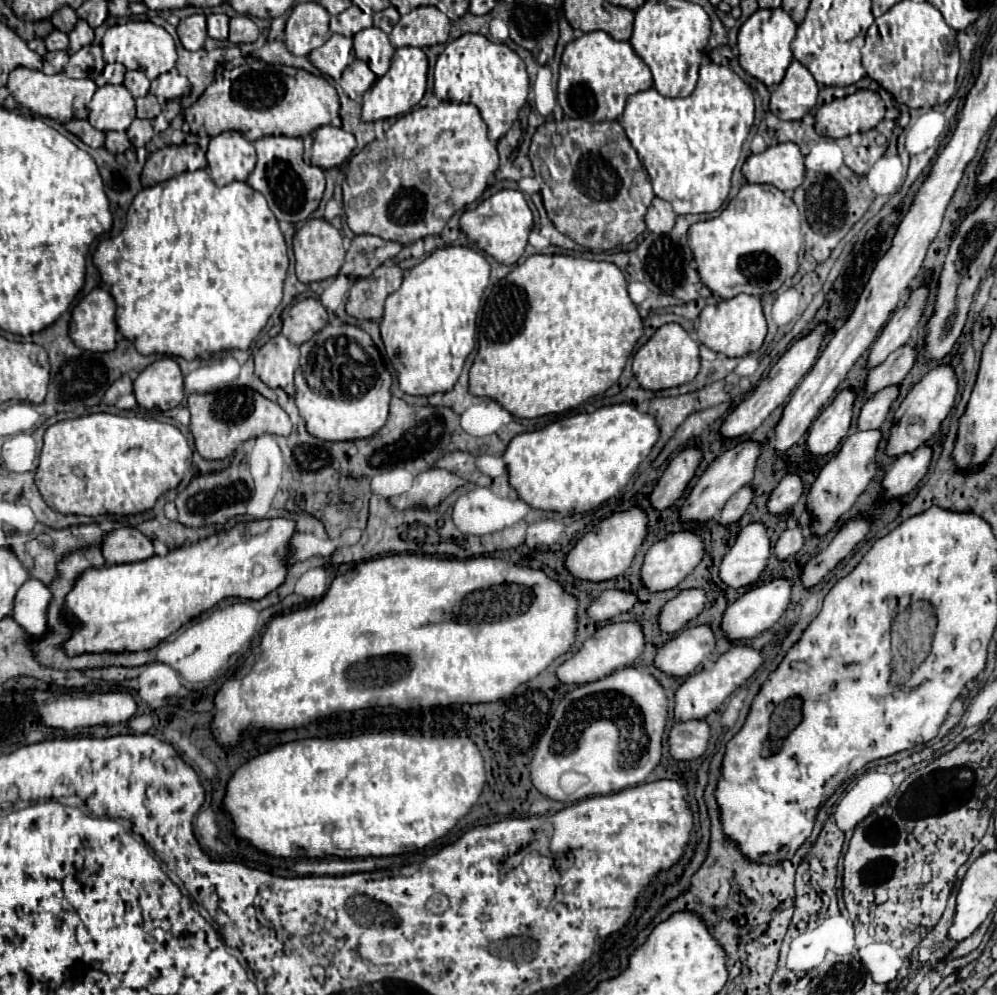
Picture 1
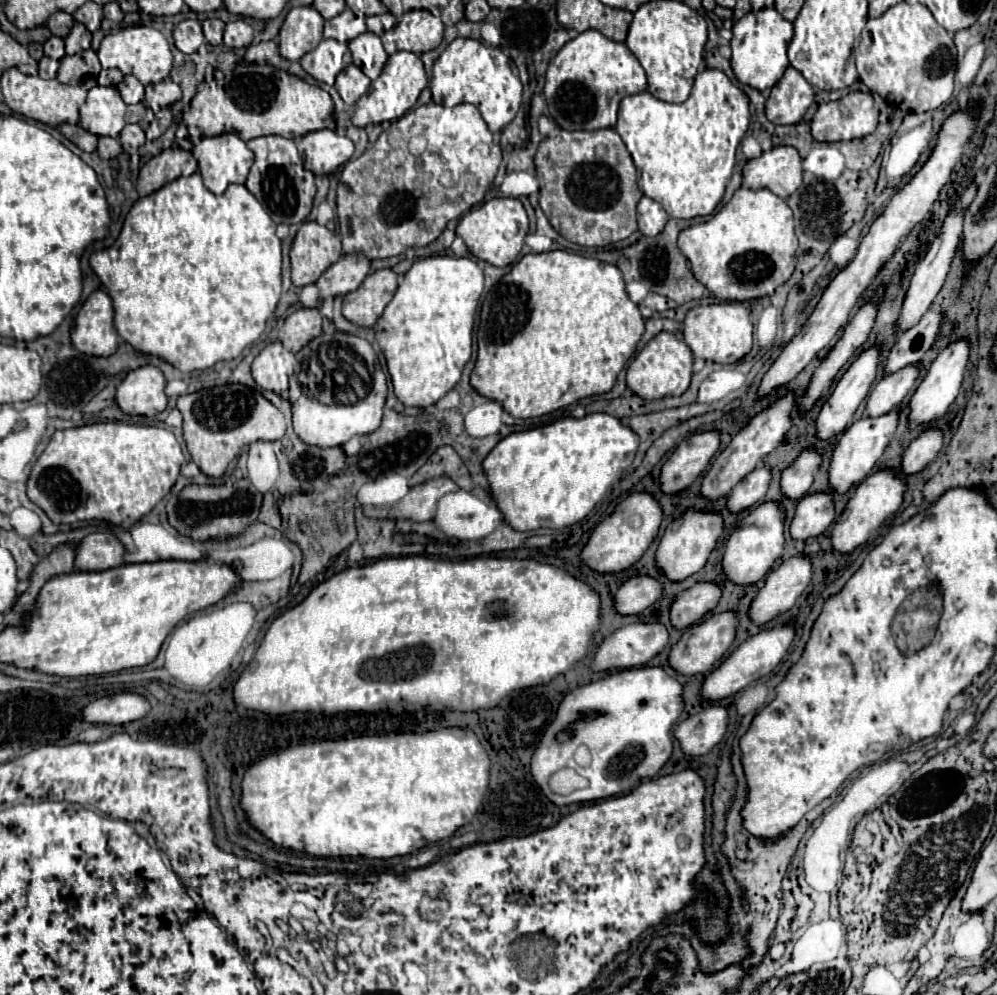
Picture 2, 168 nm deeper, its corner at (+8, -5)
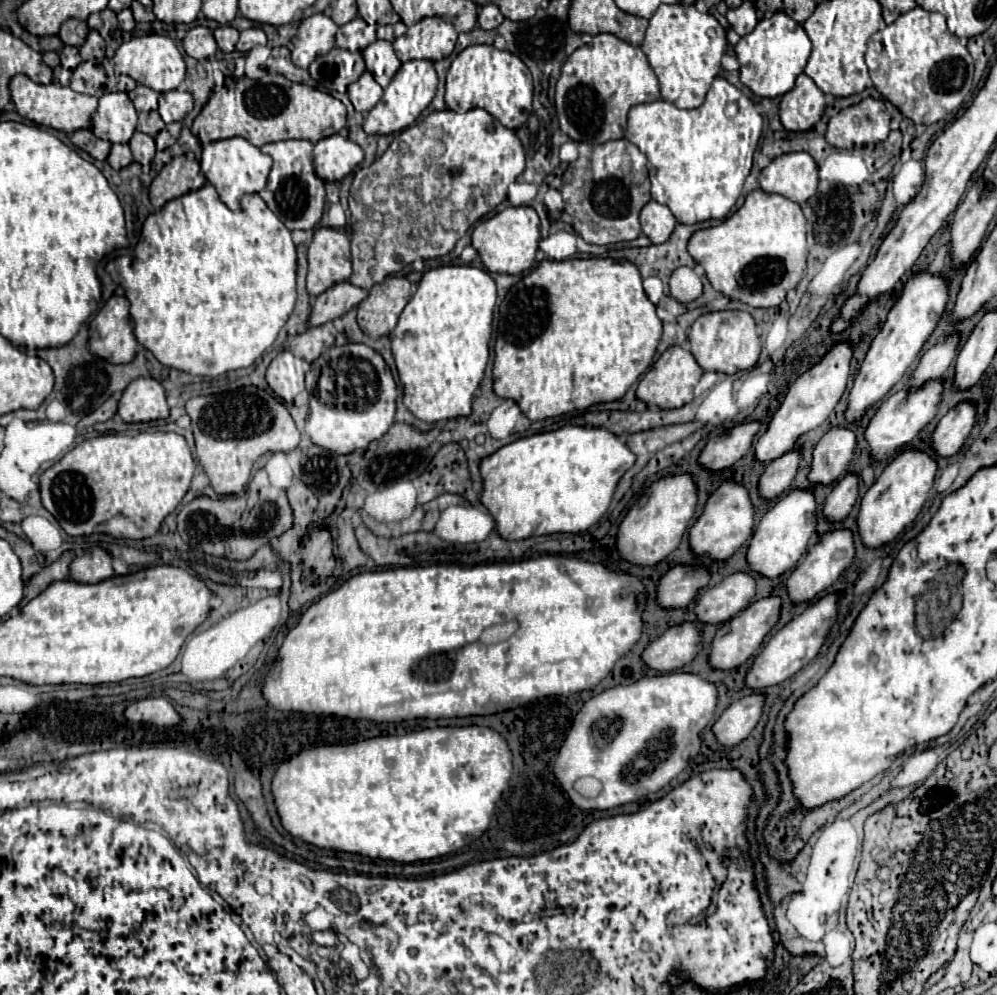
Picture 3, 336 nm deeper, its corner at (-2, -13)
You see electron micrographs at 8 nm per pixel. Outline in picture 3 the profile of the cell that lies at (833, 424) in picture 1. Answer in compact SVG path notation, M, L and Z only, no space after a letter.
M925 272L909 278L899 302L893 306L881 332L871 342L871 348L859 368L859 374L855 376L853 388L849 392L849 404L845 408L847 422L861 420L867 414L867 410L873 404L877 404L883 396L887 396L889 390L903 378L905 370L919 356L919 350L923 348L925 340L935 330L937 320L943 314L945 302L947 302L947 280L945 278L937 278Z

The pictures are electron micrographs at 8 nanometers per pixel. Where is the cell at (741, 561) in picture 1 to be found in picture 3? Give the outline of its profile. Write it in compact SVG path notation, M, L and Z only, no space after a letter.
M791 490L759 520L747 548L747 564L763 578L779 578L783 572L797 566L803 556L809 536L815 530L815 498L807 490Z

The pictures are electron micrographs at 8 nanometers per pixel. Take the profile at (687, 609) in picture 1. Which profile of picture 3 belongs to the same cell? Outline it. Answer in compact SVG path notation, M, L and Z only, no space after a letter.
M731 574L723 582L707 588L695 598L695 610L699 622L721 624L745 610L755 596L755 580L751 574Z

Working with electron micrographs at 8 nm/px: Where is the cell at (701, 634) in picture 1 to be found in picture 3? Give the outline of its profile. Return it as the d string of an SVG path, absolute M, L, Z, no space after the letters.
M771 596L771 598L763 598L753 602L751 606L747 606L741 614L737 614L735 618L731 618L729 622L725 622L715 638L711 640L711 650L709 650L709 664L717 670L731 670L741 666L763 642L763 638L769 634L769 630L775 626L775 622L779 620L779 608L781 608L781 600Z

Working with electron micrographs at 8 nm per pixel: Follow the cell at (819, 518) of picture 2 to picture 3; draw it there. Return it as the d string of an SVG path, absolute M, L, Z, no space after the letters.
M847 474L845 478L841 478L823 504L823 510L821 510L823 518L831 524L841 524L849 516L857 500L857 488L859 488L859 482L855 474Z

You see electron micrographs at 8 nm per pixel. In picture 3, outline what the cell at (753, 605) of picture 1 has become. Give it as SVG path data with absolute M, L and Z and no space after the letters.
M833 530L827 532L819 544L815 544L807 556L797 564L797 568L787 578L787 594L793 604L805 604L825 592L839 576L841 572L853 562L855 548L853 548L853 534L849 530Z

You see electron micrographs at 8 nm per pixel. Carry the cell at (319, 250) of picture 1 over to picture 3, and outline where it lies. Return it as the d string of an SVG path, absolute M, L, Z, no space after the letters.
M317 228L307 256L307 292L311 296L319 296L329 286L345 282L351 276L351 250L345 232L335 228Z

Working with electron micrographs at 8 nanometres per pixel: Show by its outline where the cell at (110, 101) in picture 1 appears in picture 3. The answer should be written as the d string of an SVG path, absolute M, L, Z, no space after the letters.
M111 92L99 98L93 114L93 134L111 144L129 142L137 124L137 112L125 92Z

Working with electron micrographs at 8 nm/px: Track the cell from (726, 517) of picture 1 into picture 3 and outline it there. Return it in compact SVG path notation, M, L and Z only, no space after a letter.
M791 450L783 454L781 458L767 464L765 472L759 478L759 486L757 486L757 492L763 500L775 500L789 488L791 480L797 474L799 458L801 454L797 450Z

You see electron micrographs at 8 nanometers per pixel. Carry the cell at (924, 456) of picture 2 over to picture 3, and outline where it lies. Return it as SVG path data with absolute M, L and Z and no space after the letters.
M959 404L957 408L949 410L937 424L931 438L931 446L937 452L937 456L941 458L955 456L963 446L965 438L969 436L973 424L975 424L973 404Z

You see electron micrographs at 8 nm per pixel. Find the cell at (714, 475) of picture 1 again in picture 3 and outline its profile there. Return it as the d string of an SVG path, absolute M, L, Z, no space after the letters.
M841 342L835 344L825 356L823 360L809 368L805 374L801 374L789 388L783 404L779 406L779 410L773 414L769 428L765 430L765 434L759 436L759 440L755 442L755 460L757 462L771 462L787 452L791 452L797 444L797 440L809 432L815 430L817 426L821 426L827 416L833 412L833 408L837 406L839 398L845 392L847 386L847 376L849 376L849 362L851 362L853 350L849 342Z

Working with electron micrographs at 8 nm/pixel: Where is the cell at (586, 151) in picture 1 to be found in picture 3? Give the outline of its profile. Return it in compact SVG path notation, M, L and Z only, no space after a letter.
M629 140L579 144L579 156L567 166L559 188L573 230L587 244L615 244L641 236L639 212L651 200L647 158Z

